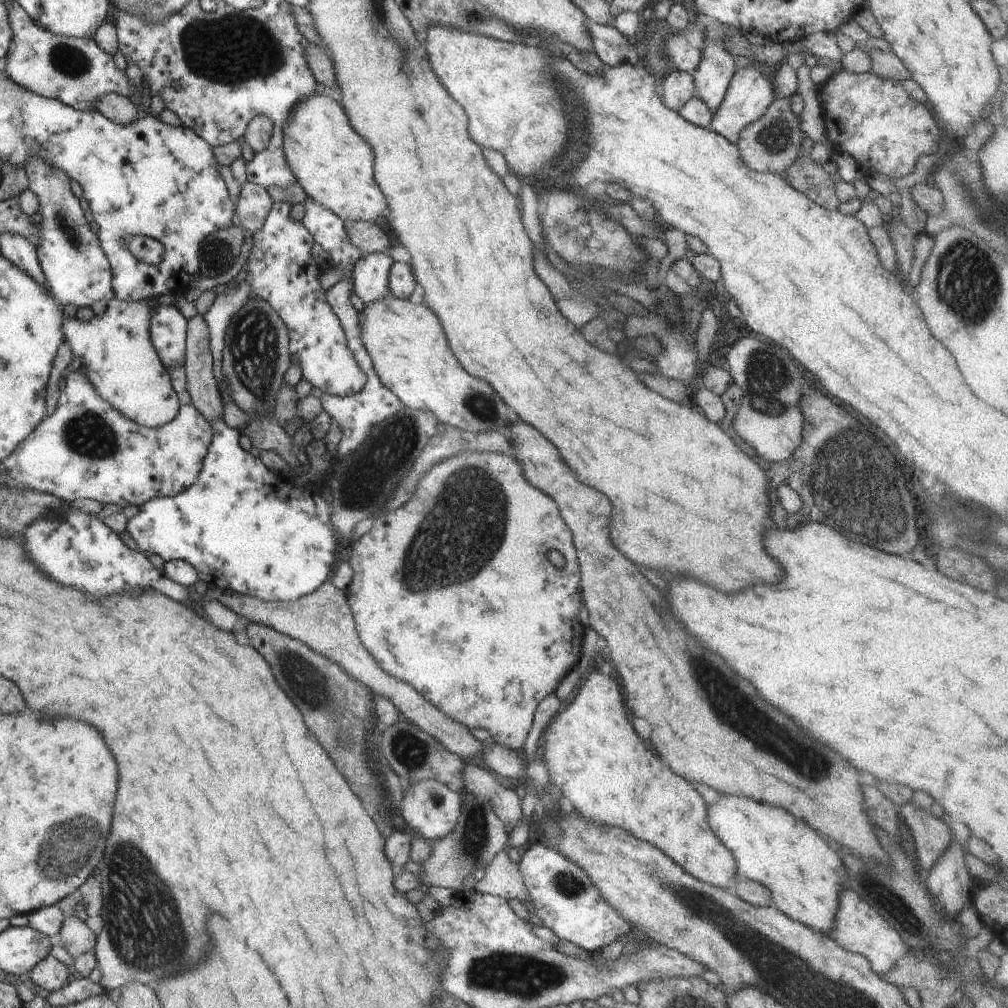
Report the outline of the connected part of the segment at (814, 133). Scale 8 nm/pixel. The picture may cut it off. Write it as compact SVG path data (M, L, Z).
M803 82L797 89L804 100L804 109L798 115L802 132L814 144L824 144L828 140L825 121L821 116L820 101L811 83Z

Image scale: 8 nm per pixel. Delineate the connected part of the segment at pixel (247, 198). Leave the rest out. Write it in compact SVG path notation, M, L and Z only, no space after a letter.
M246 181L241 186L240 198L236 204L239 225L252 233L258 232L273 203L270 194L263 186Z

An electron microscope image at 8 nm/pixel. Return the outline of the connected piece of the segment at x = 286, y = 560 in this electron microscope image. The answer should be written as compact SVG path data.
M222 418L208 421L211 426L211 441L208 452L204 457L203 467L199 472L198 478L184 492L178 493L173 497L158 497L142 506L139 506L140 513L128 520L126 530L146 555L146 552L158 554L165 562L172 559L185 560L190 563L197 572L199 585L203 587L232 591L236 594L254 597L263 601L295 601L303 596L312 594L321 584L328 581L330 568L336 560L336 530L331 521L332 508L330 504L320 496L320 490L315 486L306 488L294 488L291 478L270 471L264 466L258 457L254 457L249 451L240 447L238 438L239 432L228 428Z

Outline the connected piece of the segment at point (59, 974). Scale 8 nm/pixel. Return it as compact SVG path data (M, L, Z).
M48 954L29 971L29 976L34 984L52 992L60 990L67 983L68 972L64 963Z

